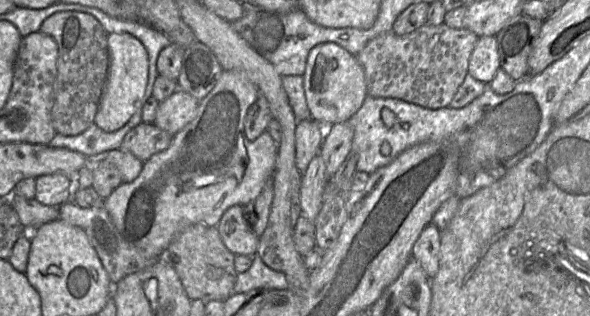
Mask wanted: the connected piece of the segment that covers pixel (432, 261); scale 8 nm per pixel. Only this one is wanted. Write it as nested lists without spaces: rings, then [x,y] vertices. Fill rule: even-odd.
[[[429,223],[419,235],[413,249],[415,258],[425,274],[431,279],[439,269],[441,231],[433,223]]]

